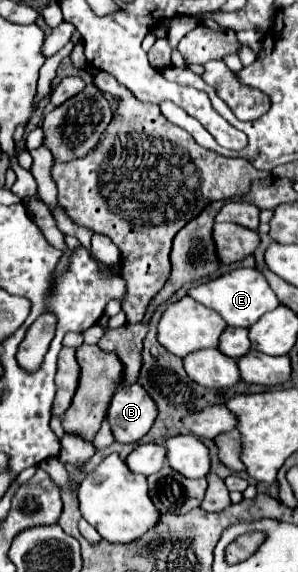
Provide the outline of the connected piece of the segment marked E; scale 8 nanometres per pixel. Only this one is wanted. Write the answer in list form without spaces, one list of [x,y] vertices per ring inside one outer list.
[[[233,269],[231,273],[225,273],[217,279],[193,285],[187,291],[187,295],[193,297],[197,303],[217,311],[225,319],[225,323],[232,327],[249,327],[261,315],[265,315],[267,311],[273,311],[279,305],[275,293],[271,291],[265,277],[257,269]]]

